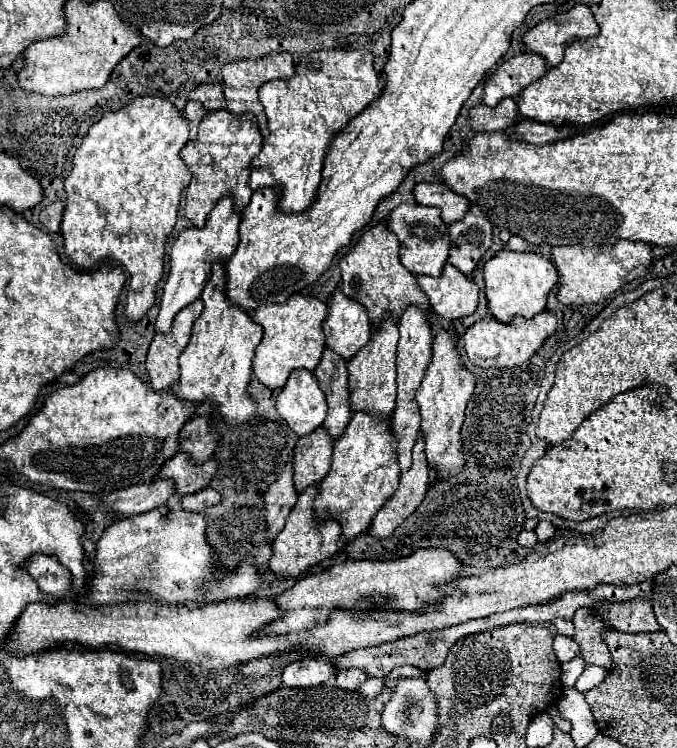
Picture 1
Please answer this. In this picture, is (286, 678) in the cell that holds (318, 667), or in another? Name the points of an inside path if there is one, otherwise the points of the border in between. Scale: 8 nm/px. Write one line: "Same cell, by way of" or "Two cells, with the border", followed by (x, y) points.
Same cell, by way of (302, 679)

